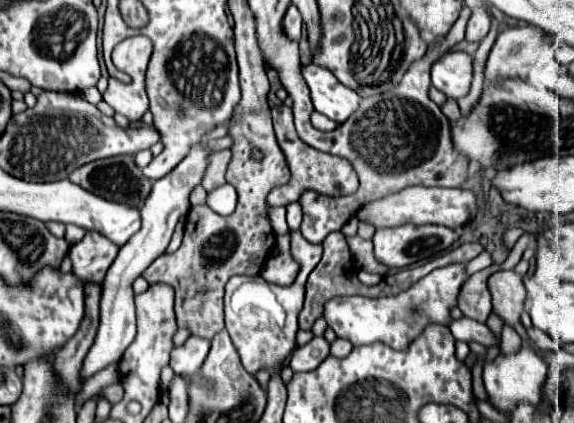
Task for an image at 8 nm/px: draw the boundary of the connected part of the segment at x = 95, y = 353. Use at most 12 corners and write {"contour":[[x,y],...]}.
{"contour":[[204,142],[156,180],[142,228],[102,282],[88,378],[136,336],[132,282],[164,254],[214,152]]}

